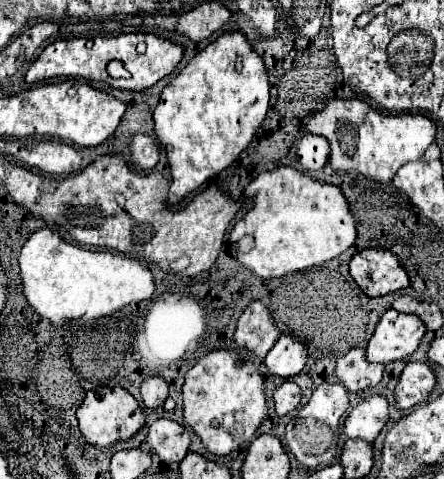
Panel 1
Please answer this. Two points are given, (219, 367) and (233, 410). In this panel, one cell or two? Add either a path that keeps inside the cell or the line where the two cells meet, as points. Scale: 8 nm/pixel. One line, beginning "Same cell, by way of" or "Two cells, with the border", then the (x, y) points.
Same cell, by way of (228, 389)

